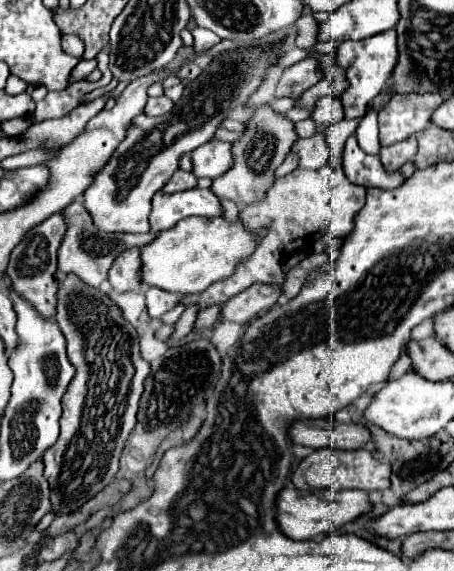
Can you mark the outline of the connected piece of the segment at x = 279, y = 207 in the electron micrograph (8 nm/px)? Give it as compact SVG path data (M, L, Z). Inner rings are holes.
M364 117L342 119L340 123L326 129L330 159L324 167L320 167L316 171L296 169L296 171L288 173L286 177L280 177L278 183L274 183L274 187L268 191L266 201L252 203L240 211L240 219L248 227L250 233L266 231L266 235L262 235L262 239L258 239L256 251L250 257L246 257L246 261L238 263L236 271L228 279L222 279L222 281L214 283L202 295L186 295L182 299L184 305L198 303L204 309L212 303L226 303L230 297L242 293L244 289L248 289L254 283L282 285L284 283L284 271L282 271L280 263L282 263L284 249L290 243L306 239L306 237L316 235L316 233L320 233L320 235L330 233L334 237L350 235L350 227L354 227L354 217L364 207L366 187L354 185L346 179L346 175L342 171L340 157L342 157L344 141L356 131L356 127L360 125L362 119Z

